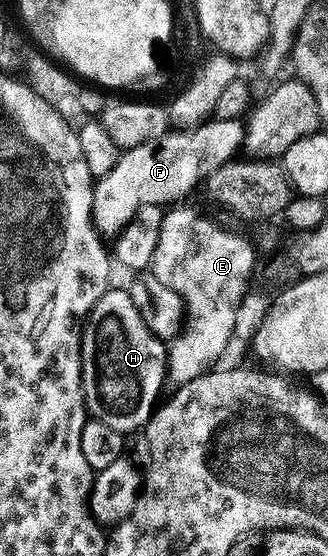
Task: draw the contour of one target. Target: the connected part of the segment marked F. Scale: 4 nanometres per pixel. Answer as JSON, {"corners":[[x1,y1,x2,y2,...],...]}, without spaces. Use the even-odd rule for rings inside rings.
{"corners":[[213,117,201,126,169,129,167,134,123,151,118,164,114,164,110,172,99,175,94,182,92,223,97,232,105,239,115,239,142,208,168,208,187,199,184,197,195,188,199,178,199,182,207,179,241,153,244,128,245,123,239,118]]}

